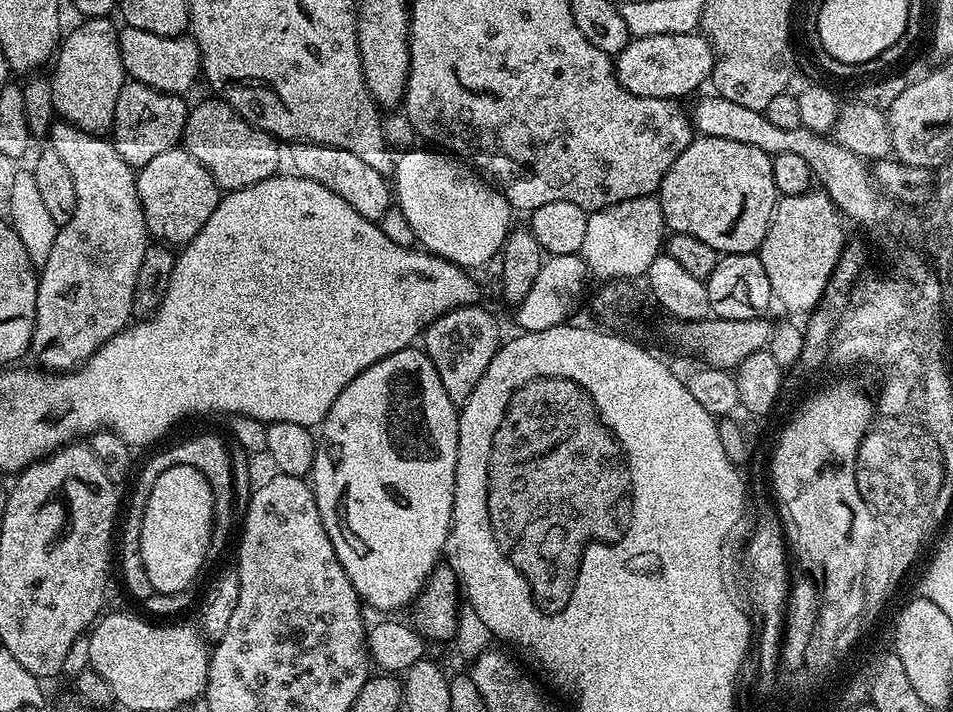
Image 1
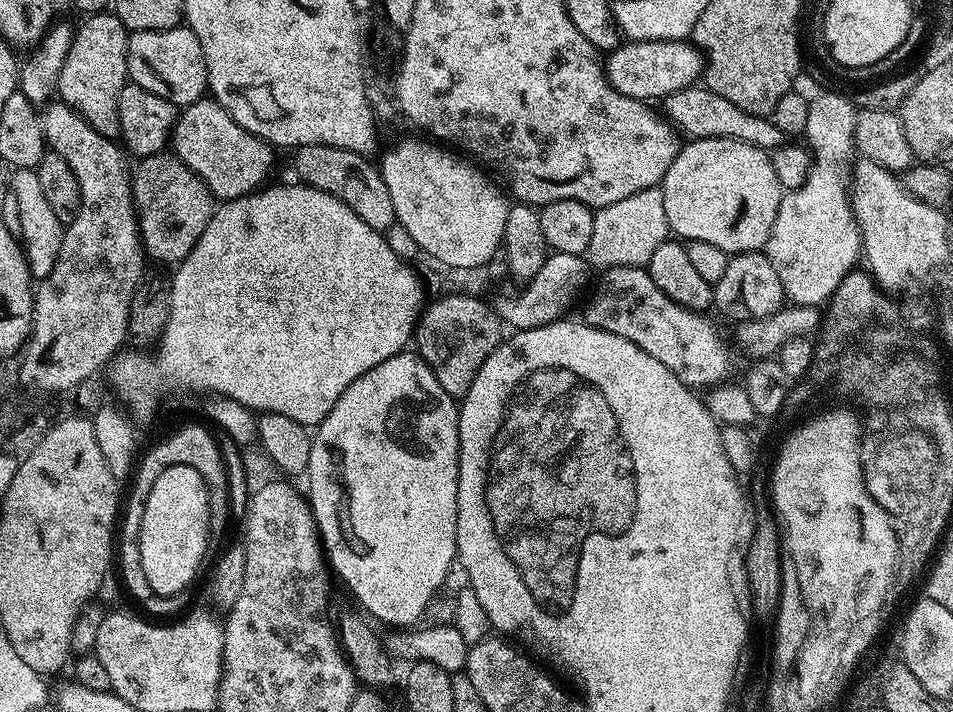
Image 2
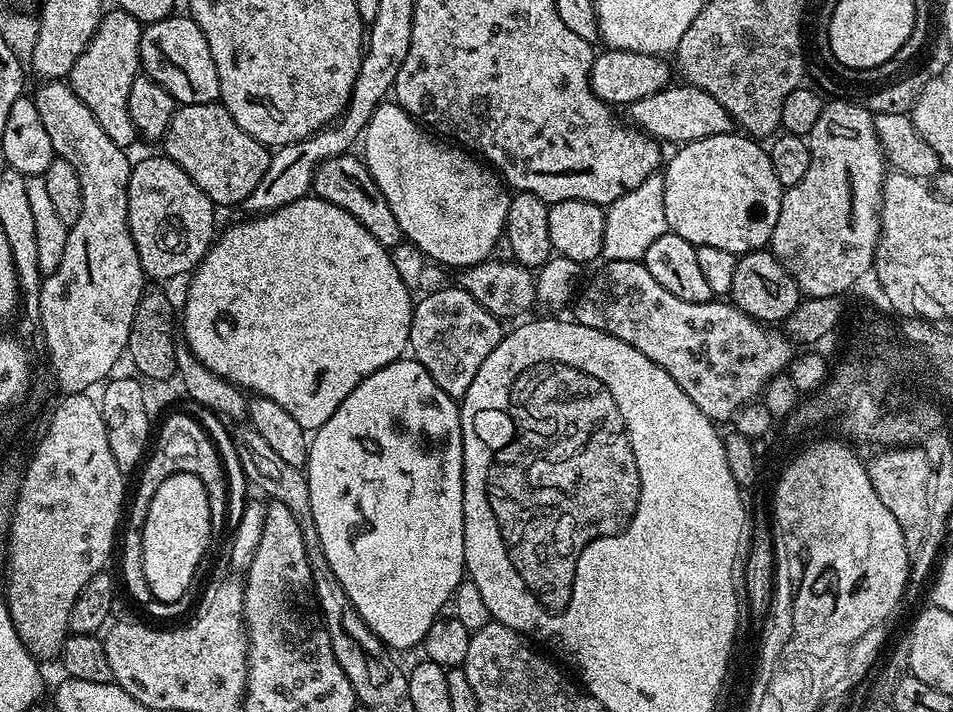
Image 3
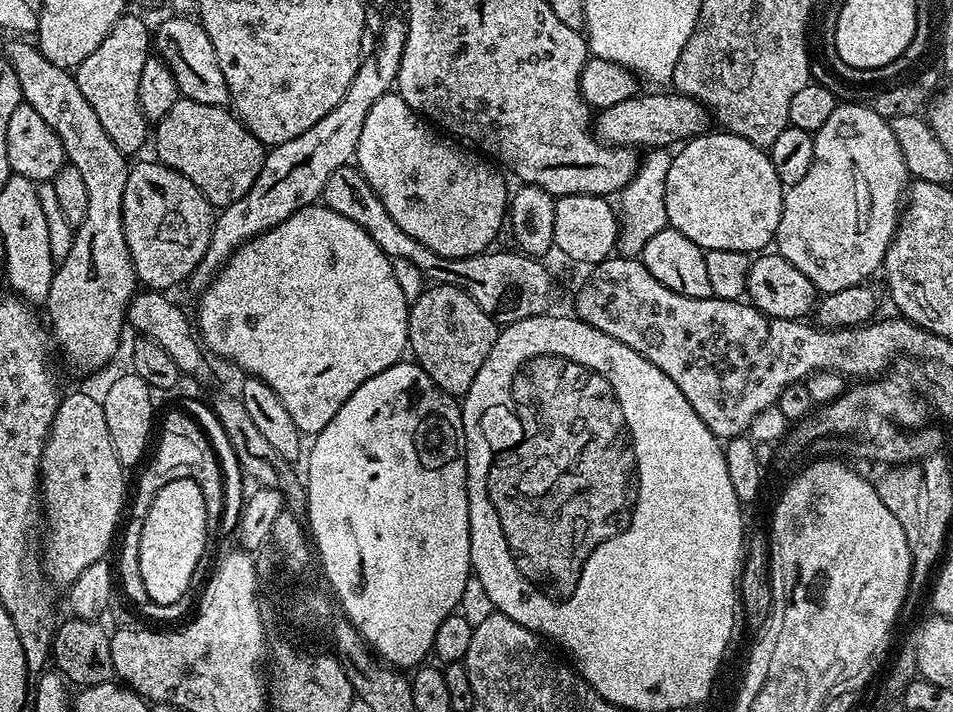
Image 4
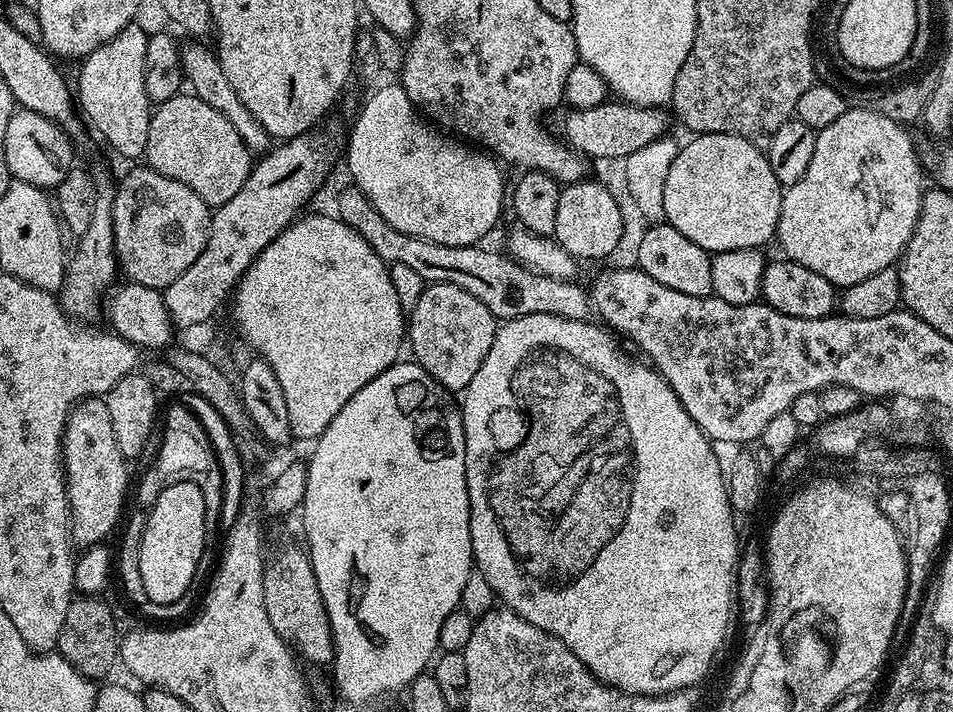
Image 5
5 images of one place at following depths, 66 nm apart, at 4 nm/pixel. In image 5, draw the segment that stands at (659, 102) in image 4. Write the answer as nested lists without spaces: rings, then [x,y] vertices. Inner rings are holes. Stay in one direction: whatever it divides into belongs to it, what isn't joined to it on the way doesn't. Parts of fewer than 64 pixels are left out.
[[[605,102],[590,110],[568,110],[565,113],[560,120],[559,135],[569,148],[592,162],[623,161],[630,154],[642,150],[642,146],[650,146],[650,142],[665,139],[667,132],[664,131],[668,128],[667,111],[638,108],[635,104],[623,102]]]

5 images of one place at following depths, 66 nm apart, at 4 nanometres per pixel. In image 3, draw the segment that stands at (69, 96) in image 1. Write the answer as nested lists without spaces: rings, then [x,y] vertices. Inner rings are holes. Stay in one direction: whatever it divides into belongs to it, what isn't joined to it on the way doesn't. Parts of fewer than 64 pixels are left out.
[[[118,6],[113,7],[113,12],[112,9],[105,11],[94,38],[90,38],[86,50],[78,54],[78,62],[74,62],[66,77],[74,94],[78,94],[78,98],[90,106],[90,114],[98,118],[98,126],[102,126],[112,141],[125,150],[131,149],[131,144],[138,140],[136,127],[130,118],[128,99],[130,86],[134,86],[134,78],[141,71],[140,39],[143,33],[143,27],[134,14],[126,14],[126,10]]]

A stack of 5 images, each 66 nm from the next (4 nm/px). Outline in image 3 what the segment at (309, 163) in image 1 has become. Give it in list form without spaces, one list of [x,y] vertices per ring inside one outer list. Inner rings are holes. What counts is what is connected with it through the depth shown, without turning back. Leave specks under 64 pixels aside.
[[[345,154],[326,158],[322,161],[313,174],[311,191],[315,199],[325,200],[358,218],[366,230],[370,230],[372,237],[383,246],[391,250],[395,244],[401,243],[402,235],[399,224],[394,213],[387,205],[386,198],[383,197],[382,190],[371,176],[363,159],[359,155]]]

